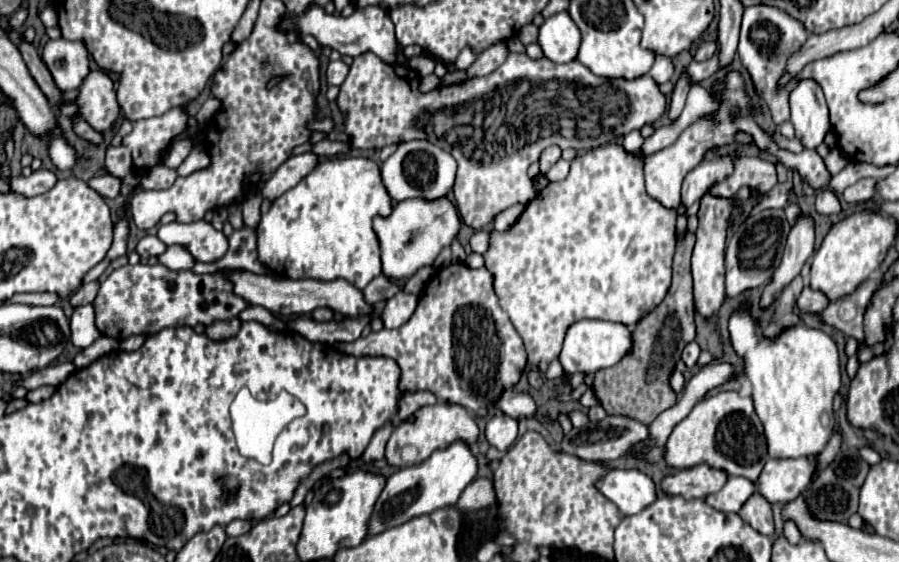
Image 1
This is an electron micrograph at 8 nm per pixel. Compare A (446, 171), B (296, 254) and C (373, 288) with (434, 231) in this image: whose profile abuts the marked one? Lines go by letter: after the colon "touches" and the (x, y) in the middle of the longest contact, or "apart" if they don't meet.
A: touches (421, 198)
B: touches (378, 237)
C: touches (391, 278)

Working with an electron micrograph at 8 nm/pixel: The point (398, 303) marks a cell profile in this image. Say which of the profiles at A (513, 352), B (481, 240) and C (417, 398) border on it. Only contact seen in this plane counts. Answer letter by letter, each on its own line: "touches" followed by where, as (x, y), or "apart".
A: touches (407, 320)
B: apart
C: apart

